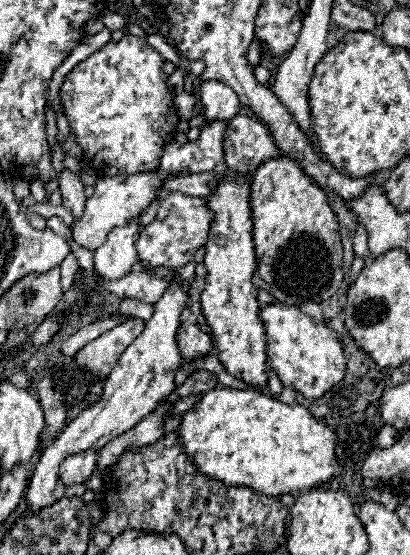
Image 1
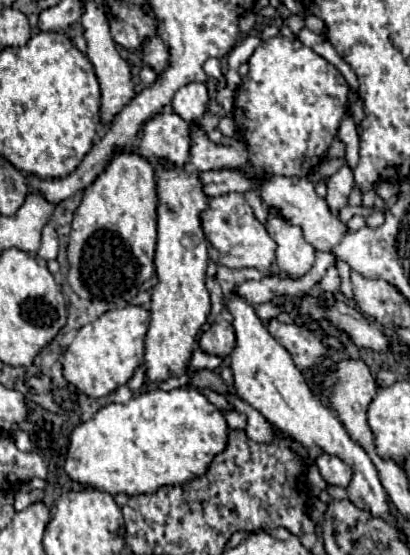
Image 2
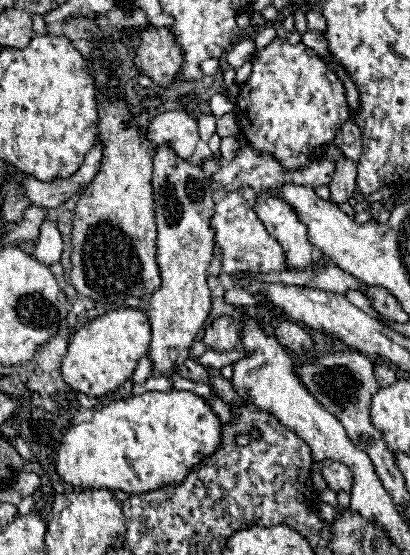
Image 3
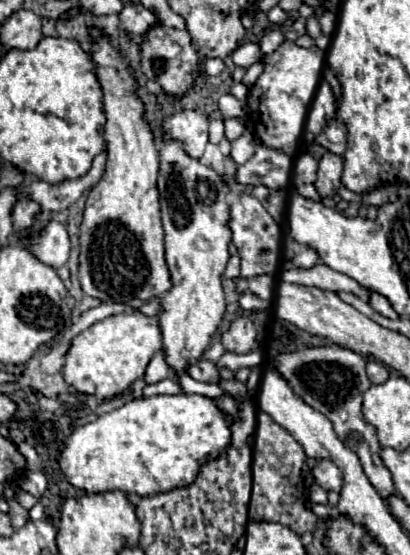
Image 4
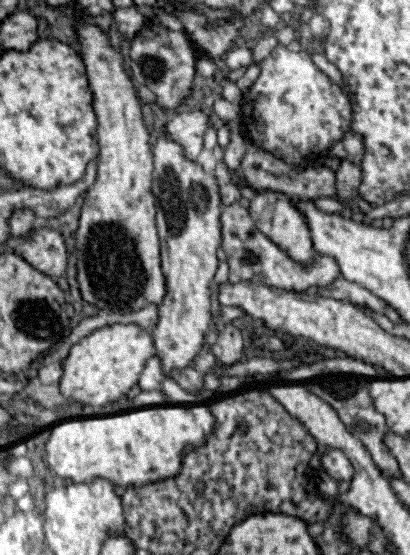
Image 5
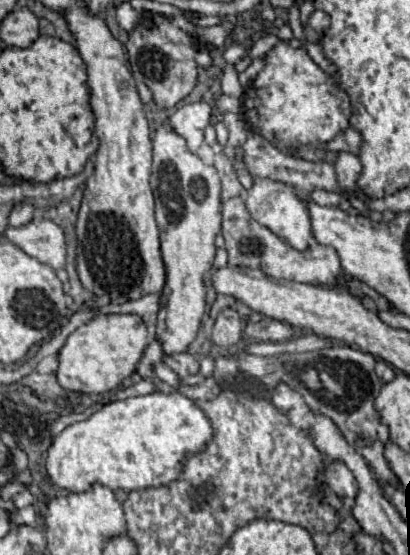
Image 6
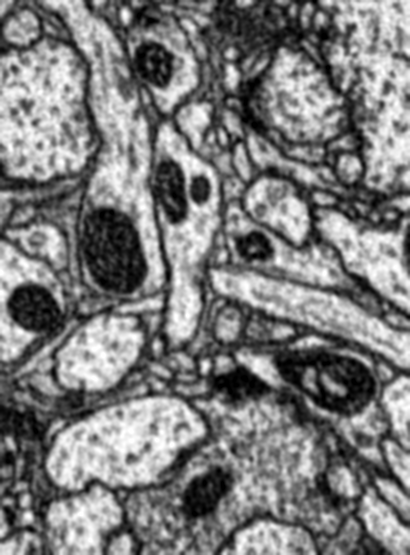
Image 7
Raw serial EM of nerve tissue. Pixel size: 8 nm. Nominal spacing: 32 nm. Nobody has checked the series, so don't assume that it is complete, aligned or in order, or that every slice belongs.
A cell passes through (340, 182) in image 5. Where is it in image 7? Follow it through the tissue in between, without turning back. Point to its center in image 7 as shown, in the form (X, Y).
(350, 166)

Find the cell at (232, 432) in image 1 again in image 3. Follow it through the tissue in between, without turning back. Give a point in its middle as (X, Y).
(155, 439)

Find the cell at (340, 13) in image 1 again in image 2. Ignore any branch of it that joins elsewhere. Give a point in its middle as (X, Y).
(68, 13)

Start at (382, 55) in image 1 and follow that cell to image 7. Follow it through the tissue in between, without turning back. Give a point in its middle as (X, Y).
(32, 112)

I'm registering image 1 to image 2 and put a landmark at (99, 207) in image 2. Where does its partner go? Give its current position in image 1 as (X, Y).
(310, 207)

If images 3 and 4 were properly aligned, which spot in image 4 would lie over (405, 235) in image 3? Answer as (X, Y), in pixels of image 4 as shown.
(394, 233)

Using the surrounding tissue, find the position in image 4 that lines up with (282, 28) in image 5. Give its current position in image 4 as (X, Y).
(290, 26)

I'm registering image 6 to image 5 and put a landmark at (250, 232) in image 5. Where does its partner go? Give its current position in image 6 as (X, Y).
(248, 222)

